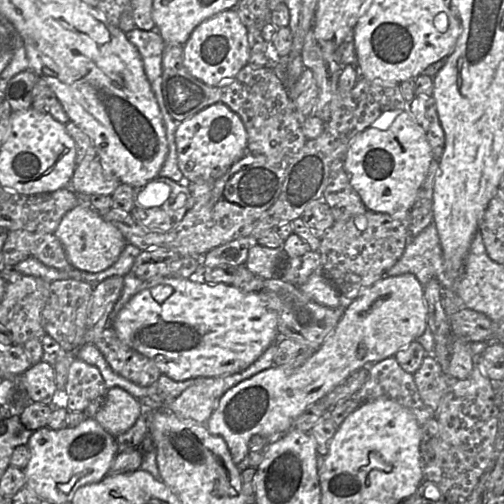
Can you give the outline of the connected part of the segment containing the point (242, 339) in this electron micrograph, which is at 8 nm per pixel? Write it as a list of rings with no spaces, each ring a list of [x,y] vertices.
[[[175,275],[144,282],[145,288],[136,293],[117,313],[111,327],[123,343],[151,359],[161,374],[173,380],[184,381],[241,372],[281,337],[277,312],[269,307],[265,296],[259,292],[243,292],[232,284],[211,284]]]

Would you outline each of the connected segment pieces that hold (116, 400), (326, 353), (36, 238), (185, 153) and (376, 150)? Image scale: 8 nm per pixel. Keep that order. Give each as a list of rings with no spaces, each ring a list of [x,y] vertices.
[[[116,386],[107,390],[94,419],[105,430],[117,435],[130,428],[143,412],[145,410],[138,399]]]
[[[412,273],[384,276],[364,289],[357,298],[347,302],[344,315],[333,332],[302,365],[297,368],[274,365],[228,389],[220,397],[215,410],[207,420],[207,428],[212,434],[224,439],[235,463],[242,471],[248,467],[246,462],[249,451],[248,442],[253,435],[276,438],[285,433],[308,406],[322,399],[351,373],[363,366],[395,356],[400,349],[417,340],[425,332],[427,326],[428,311],[424,286],[417,277]]]
[[[9,230],[2,252],[4,264],[17,265],[34,257],[49,267],[61,271],[78,271],[66,255],[64,247],[54,233],[37,233],[26,230]]]
[[[218,102],[179,122],[175,132],[175,143],[178,167],[185,183],[215,182],[247,153],[247,131],[240,116],[226,104]]]
[[[401,112],[389,129],[369,127],[352,140],[344,169],[368,210],[394,214],[410,211],[434,159],[424,130],[410,112]]]

